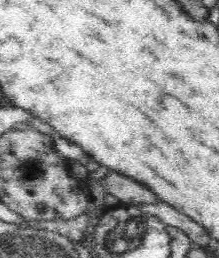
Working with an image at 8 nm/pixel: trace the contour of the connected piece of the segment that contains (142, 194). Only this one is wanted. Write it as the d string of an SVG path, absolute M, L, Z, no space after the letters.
M109 171L101 181L107 194L117 197L122 204L141 205L162 202L147 186L117 171Z

